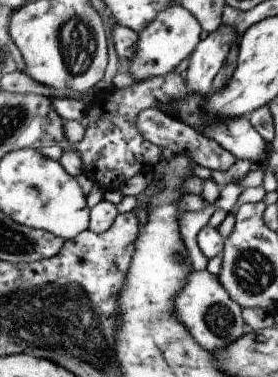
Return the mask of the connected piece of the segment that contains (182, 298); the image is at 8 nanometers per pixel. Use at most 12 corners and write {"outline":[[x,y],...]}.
{"outline":[[207,268],[191,270],[172,315],[209,352],[245,334],[242,307]]}

